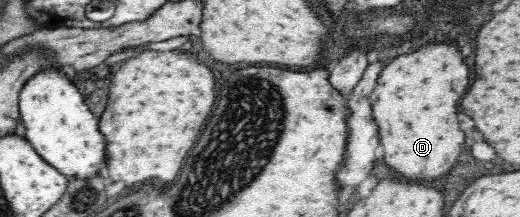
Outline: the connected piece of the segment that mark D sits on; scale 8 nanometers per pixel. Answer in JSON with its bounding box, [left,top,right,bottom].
[370,42,470,180]

